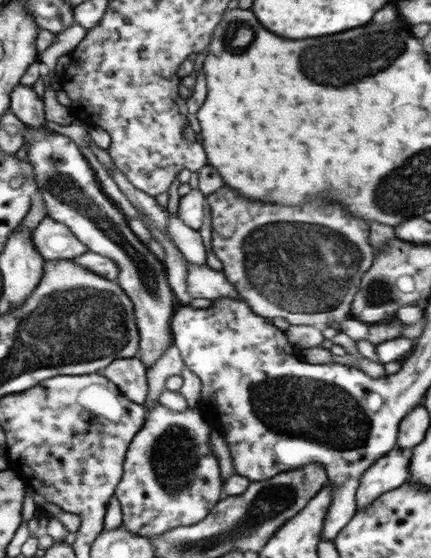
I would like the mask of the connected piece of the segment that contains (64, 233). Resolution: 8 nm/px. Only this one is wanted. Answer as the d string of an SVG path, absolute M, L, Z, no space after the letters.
M50 217L44 218L34 229L34 243L47 262L74 260L90 251L90 247L74 233L70 225Z

